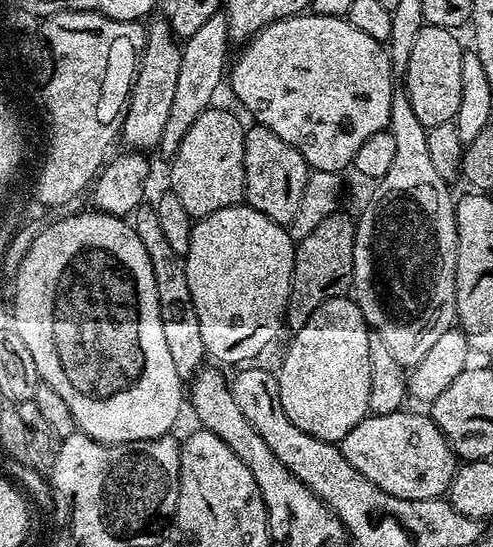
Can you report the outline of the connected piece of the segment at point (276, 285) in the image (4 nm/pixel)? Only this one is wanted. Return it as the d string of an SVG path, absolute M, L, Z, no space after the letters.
M245 205L225 207L194 223L184 262L196 317L200 317L200 337L204 337L204 349L211 360L219 359L214 360L219 364L249 364L277 337L278 330L283 330L295 246L291 232L283 224L274 223L264 213Z

